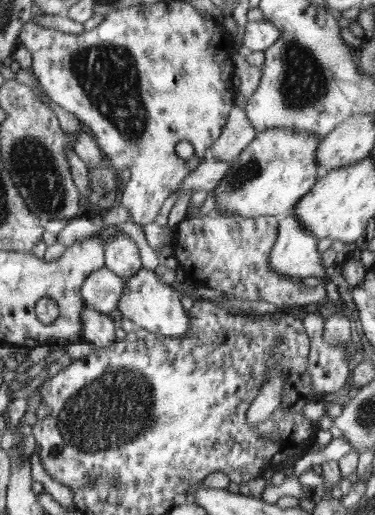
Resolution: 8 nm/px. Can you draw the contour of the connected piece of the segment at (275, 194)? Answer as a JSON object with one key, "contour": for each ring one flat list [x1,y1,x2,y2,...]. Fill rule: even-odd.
{"contour":[[275,127,259,131,229,166,225,178,216,185,215,204,219,214,234,214,242,219,256,219,262,216,285,217,295,205,311,190,319,179,319,163,315,161,315,150,321,139,313,133,299,133,287,127]]}

